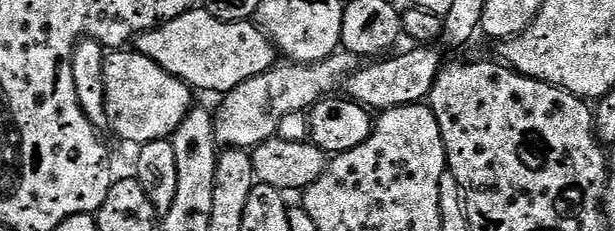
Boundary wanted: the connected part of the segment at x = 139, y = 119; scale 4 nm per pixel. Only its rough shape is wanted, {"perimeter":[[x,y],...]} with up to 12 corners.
{"perimeter":[[136,49],[107,52],[111,132],[171,138],[193,90]]}

